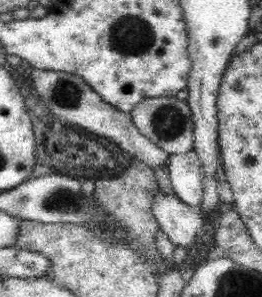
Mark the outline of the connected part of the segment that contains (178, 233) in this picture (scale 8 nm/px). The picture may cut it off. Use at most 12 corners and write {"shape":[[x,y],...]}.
{"shape":[[159,192],[153,212],[159,230],[173,246],[195,247],[204,227],[173,194]]}

